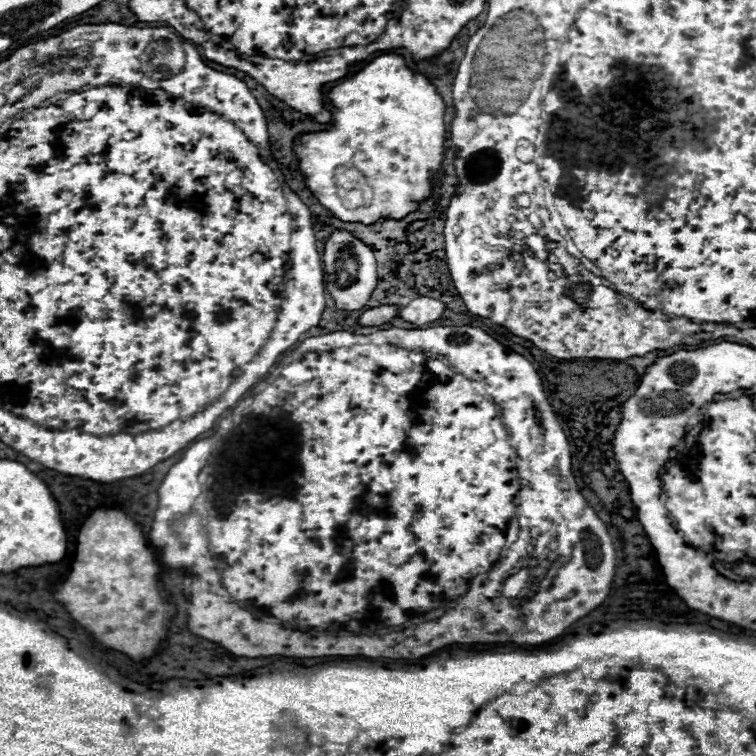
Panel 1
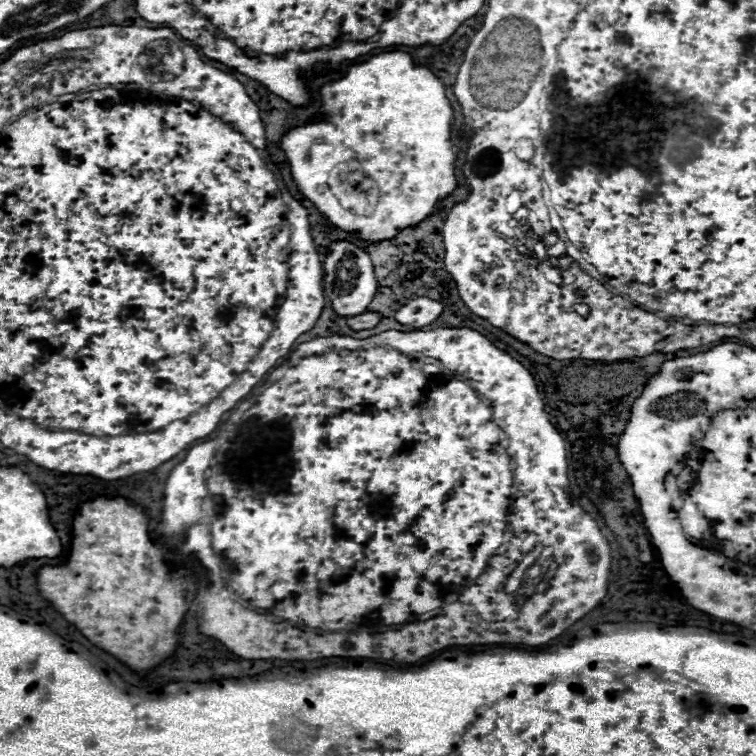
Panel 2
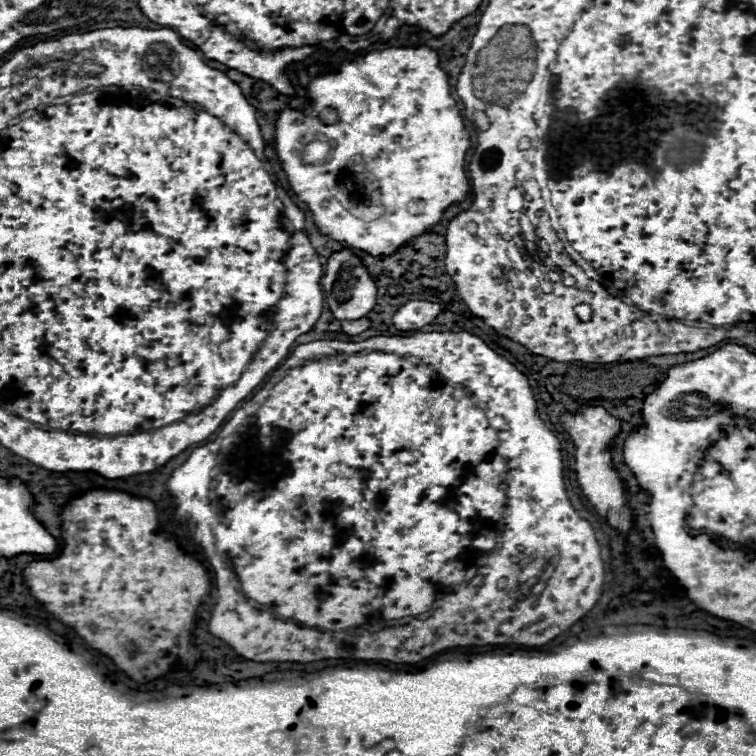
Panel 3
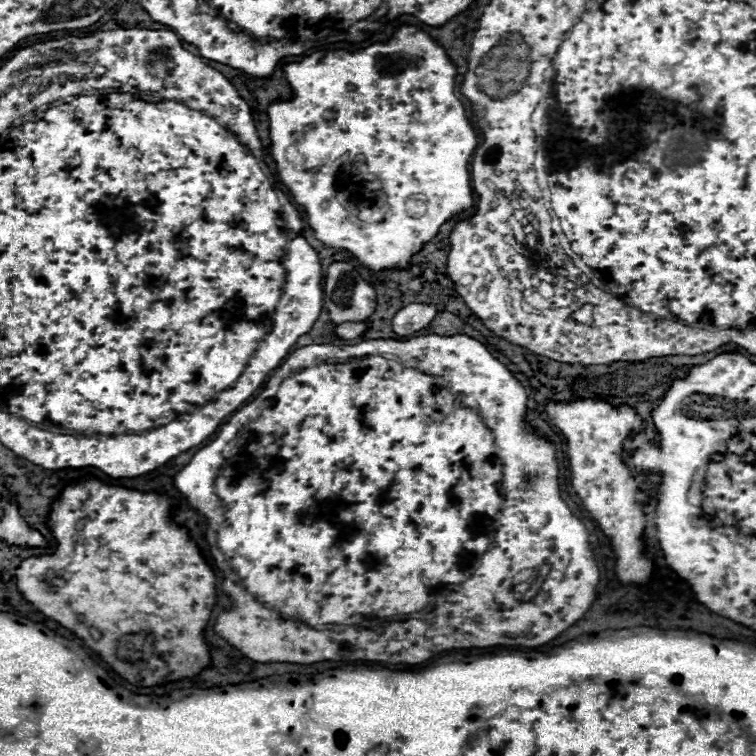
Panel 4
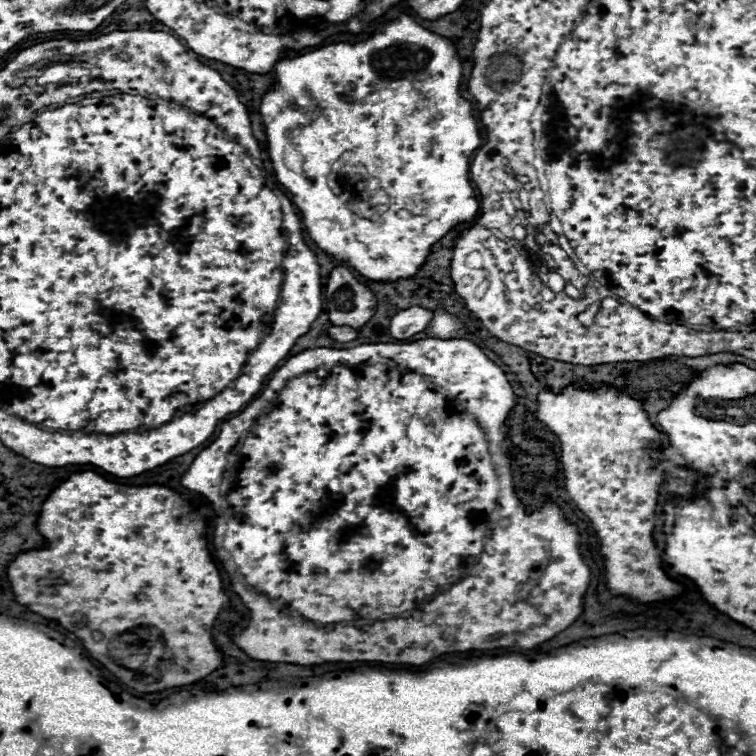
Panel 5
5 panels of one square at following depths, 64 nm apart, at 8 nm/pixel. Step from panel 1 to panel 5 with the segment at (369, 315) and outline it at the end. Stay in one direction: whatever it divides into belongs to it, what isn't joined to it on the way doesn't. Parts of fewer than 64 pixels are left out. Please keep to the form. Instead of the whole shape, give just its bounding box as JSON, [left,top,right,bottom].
[328,326,358,342]

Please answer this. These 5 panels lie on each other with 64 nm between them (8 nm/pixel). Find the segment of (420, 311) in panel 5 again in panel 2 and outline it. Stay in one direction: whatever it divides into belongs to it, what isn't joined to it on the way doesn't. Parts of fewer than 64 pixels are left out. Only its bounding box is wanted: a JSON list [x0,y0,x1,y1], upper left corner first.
[396,298,442,328]

